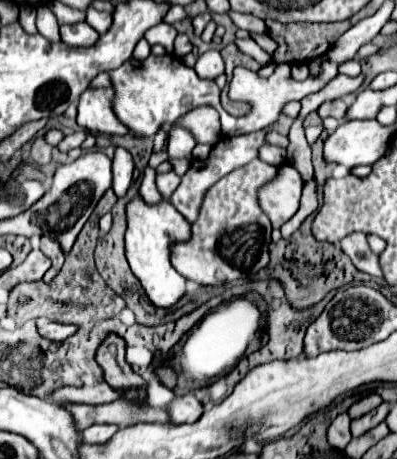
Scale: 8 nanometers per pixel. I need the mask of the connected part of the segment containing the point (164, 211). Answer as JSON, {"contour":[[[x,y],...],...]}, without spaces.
{"contour":[[[135,196],[127,204],[127,234],[125,234],[127,260],[133,274],[145,288],[149,300],[159,308],[171,308],[187,294],[187,280],[171,264],[171,246],[189,240],[191,240],[189,222],[169,202],[147,206],[141,200],[141,196]]]}

